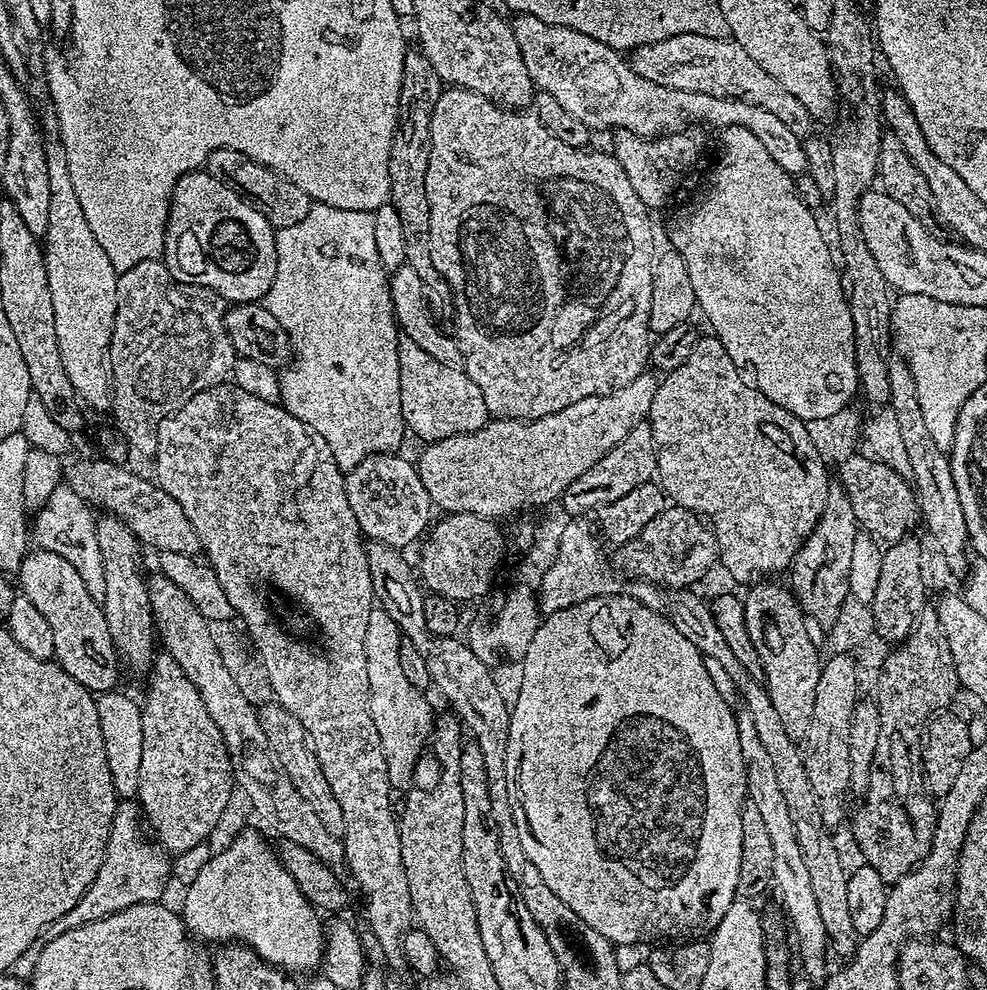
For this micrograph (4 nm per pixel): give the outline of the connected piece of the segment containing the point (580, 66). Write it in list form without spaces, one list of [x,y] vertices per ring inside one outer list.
[[[522,12],[513,15],[510,23],[533,84],[586,127],[594,130],[616,128],[633,132],[635,136],[655,138],[685,131],[692,126],[688,124],[709,124],[717,130],[746,126],[746,130],[750,130],[750,134],[766,146],[782,170],[794,178],[807,173],[804,140],[796,136],[786,122],[770,114],[770,110],[728,97],[670,90],[669,87],[655,85],[642,75],[635,74],[631,63],[625,57],[623,60],[617,49],[606,46],[606,42],[598,42],[598,38],[578,34],[578,30],[570,30],[566,26],[542,22],[542,18],[534,18],[534,14]]]

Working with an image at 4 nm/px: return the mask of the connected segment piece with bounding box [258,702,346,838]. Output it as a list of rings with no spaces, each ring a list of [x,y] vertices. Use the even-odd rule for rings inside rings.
[[[275,702],[259,705],[258,711],[262,730],[274,750],[278,762],[282,762],[290,782],[294,782],[298,794],[302,794],[302,798],[306,798],[306,802],[310,802],[310,806],[314,806],[314,814],[318,814],[322,826],[326,826],[326,830],[330,830],[332,836],[343,837],[346,830],[346,818],[342,818],[342,806],[338,806],[338,798],[334,798],[334,794],[330,790],[330,782],[326,782],[326,774],[322,774],[322,766],[318,766],[318,758],[314,754],[312,745],[308,742],[308,735],[302,722],[298,722],[298,718],[294,718],[294,714],[290,714]]]

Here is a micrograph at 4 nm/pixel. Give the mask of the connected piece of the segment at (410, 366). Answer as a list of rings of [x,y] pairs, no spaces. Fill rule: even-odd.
[[[400,336],[398,346],[398,370],[400,371],[400,393],[402,394],[402,418],[404,427],[409,433],[412,432],[423,442],[442,440],[444,438],[454,438],[467,432],[478,430],[487,424],[490,417],[486,410],[486,402],[482,398],[482,390],[474,386],[474,382],[466,373],[463,367],[446,366],[438,362],[438,358],[430,358],[426,350],[421,350],[415,342],[410,342],[410,338]]]

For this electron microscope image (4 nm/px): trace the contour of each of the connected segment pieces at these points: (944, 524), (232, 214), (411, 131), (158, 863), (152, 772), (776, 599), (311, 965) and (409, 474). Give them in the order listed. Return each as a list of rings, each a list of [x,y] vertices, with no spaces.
[[[894,358],[890,362],[890,392],[892,398],[890,407],[894,410],[894,418],[898,418],[898,427],[902,430],[902,438],[906,445],[906,454],[910,457],[910,468],[912,470],[911,481],[917,499],[920,501],[920,512],[923,523],[934,537],[938,549],[946,552],[946,567],[960,571],[969,571],[970,559],[964,551],[969,551],[970,541],[968,539],[968,527],[966,526],[966,514],[962,514],[962,498],[958,498],[958,486],[954,486],[954,474],[952,473],[952,462],[949,453],[934,442],[930,435],[930,429],[926,427],[922,406],[918,403],[918,386],[914,386],[914,374],[910,374],[908,364],[905,360]]]
[[[207,170],[185,172],[172,187],[162,259],[178,282],[214,290],[233,305],[260,302],[276,273],[276,229]]]
[[[408,50],[402,66],[402,90],[398,93],[398,119],[396,130],[391,133],[388,145],[388,179],[390,202],[398,210],[402,222],[402,234],[406,238],[404,259],[422,278],[425,289],[445,287],[445,282],[430,262],[430,202],[426,198],[426,170],[430,166],[430,126],[434,106],[444,93],[444,81],[438,78],[438,70],[430,58],[419,50]]]
[[[146,832],[140,836],[140,840],[136,840],[136,844],[120,844],[120,848],[116,848],[116,844],[112,844],[112,840],[108,838],[102,865],[95,875],[94,882],[87,888],[86,894],[79,899],[73,910],[67,911],[62,918],[56,919],[44,929],[44,932],[26,948],[26,957],[35,961],[47,943],[54,942],[59,935],[85,925],[86,922],[97,921],[98,918],[108,917],[118,910],[132,906],[137,899],[136,889],[140,890],[150,882],[166,885],[170,876],[170,864],[167,859],[169,860],[169,857],[149,840]]]
[[[160,654],[153,659],[148,682],[148,694],[142,699],[142,778],[138,778],[140,791],[138,803],[143,819],[154,837],[155,843],[165,853],[192,852],[216,827],[228,808],[234,793],[232,763],[226,742],[214,726],[202,702],[202,694],[194,690],[194,682],[182,674],[182,666],[174,662],[167,654]]]
[[[757,582],[747,589],[748,596],[743,597],[746,610],[746,630],[750,633],[750,642],[754,642],[754,650],[758,650],[758,658],[762,658],[762,681],[770,694],[770,702],[774,702],[774,710],[779,714],[786,729],[786,734],[797,742],[808,736],[810,722],[814,718],[814,694],[818,694],[818,678],[822,667],[822,655],[816,649],[812,636],[808,633],[809,621],[805,612],[797,604],[797,596],[791,587],[776,582]]]
[[[244,832],[232,840],[217,856],[212,856],[196,872],[184,892],[182,919],[185,928],[197,941],[220,940],[253,948],[262,959],[283,972],[312,974],[321,967],[326,943],[326,928],[317,909],[298,890],[298,882],[282,866],[279,855],[256,832]]]
[[[379,452],[358,462],[358,466],[346,473],[344,489],[350,510],[354,510],[354,518],[358,518],[358,526],[369,541],[408,550],[429,531],[434,505],[430,494],[426,494],[426,486],[422,486],[419,467],[400,455]]]

